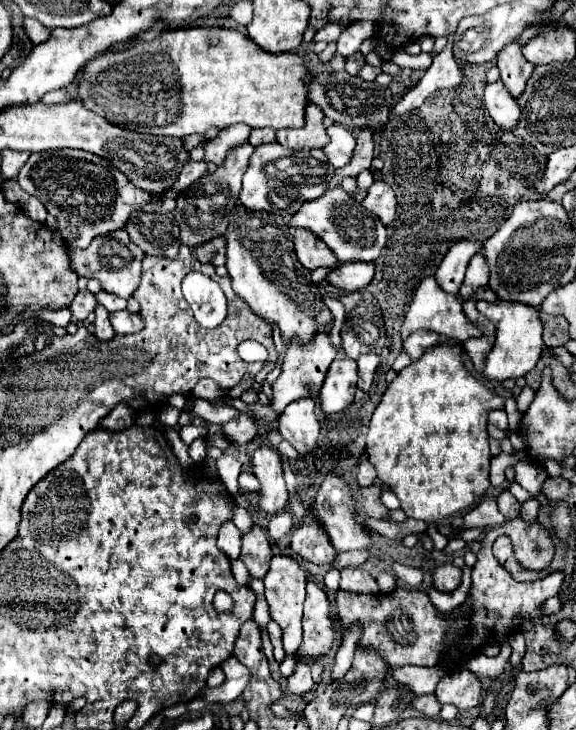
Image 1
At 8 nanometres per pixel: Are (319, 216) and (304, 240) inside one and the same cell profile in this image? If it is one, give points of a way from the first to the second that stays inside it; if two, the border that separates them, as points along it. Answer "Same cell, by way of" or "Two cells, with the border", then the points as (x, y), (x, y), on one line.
Two cells, with the border (294, 229), (303, 228), (315, 233), (315, 235), (317, 237), (320, 237), (329, 246), (329, 249), (331, 249), (331, 251), (335, 253), (340, 264)

